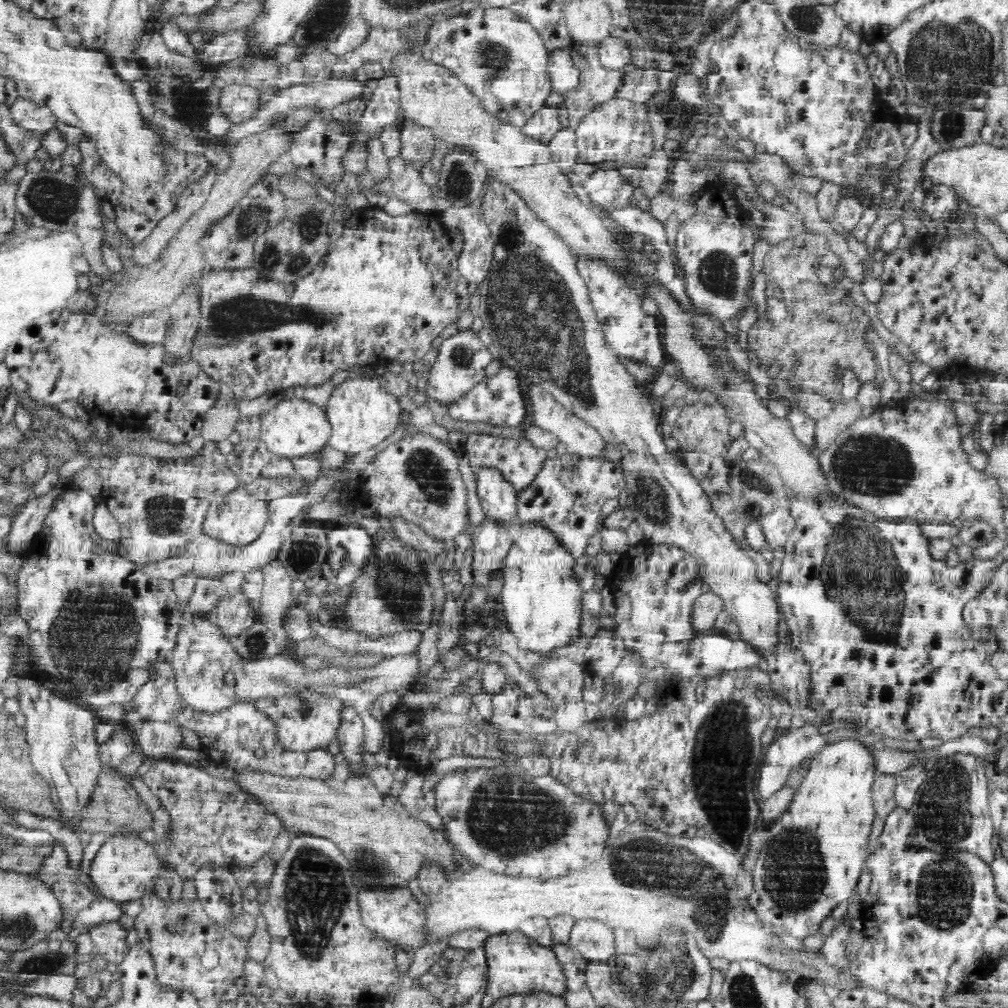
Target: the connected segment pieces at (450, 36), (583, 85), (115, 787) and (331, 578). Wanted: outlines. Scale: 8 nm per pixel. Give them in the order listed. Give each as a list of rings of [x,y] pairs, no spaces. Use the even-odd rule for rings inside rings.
[[[482,4],[465,13],[442,16],[428,30],[428,38],[419,52],[426,60],[447,68],[452,75],[457,76],[471,93],[478,96],[487,112],[517,127],[524,126],[532,114],[547,106],[547,100],[552,94],[548,70],[550,52],[534,24],[519,18],[510,7]]]
[[[580,42],[570,45],[567,49],[570,53],[570,58],[574,61],[576,67],[580,69],[581,76],[579,85],[574,90],[570,90],[563,98],[561,108],[569,116],[568,124],[575,130],[580,124],[580,120],[586,114],[590,114],[596,104],[611,99],[617,94],[617,90],[623,84],[623,71],[610,71],[601,65],[597,44]]]
[[[116,769],[114,774],[110,774],[110,770],[102,770],[98,773],[96,784],[94,784],[94,792],[92,792],[92,798],[88,806],[82,811],[82,814],[72,821],[71,829],[76,835],[106,833],[110,836],[118,834],[135,834],[145,835],[149,834],[152,830],[152,815],[148,811],[148,807],[144,805],[144,802],[140,801],[138,794],[134,792],[134,788],[120,776],[116,776]]]
[[[351,523],[328,525],[326,531],[328,554],[323,570],[323,579],[330,585],[345,589],[359,576],[363,564],[371,553],[371,538],[360,527]]]

